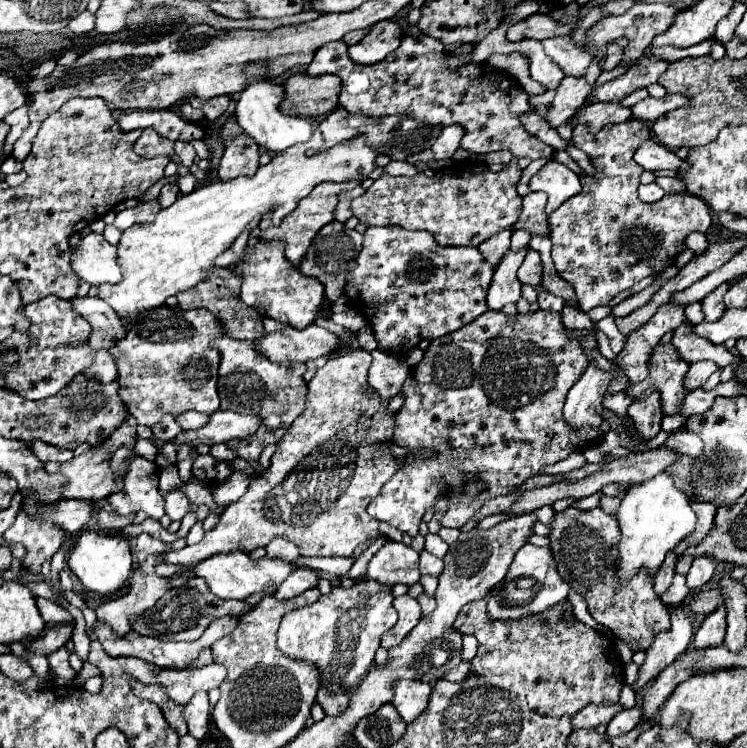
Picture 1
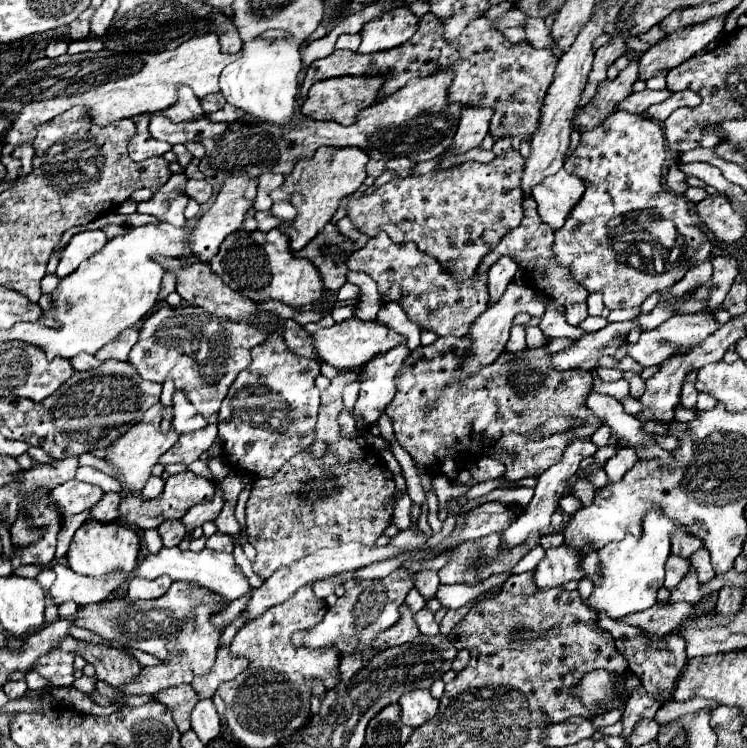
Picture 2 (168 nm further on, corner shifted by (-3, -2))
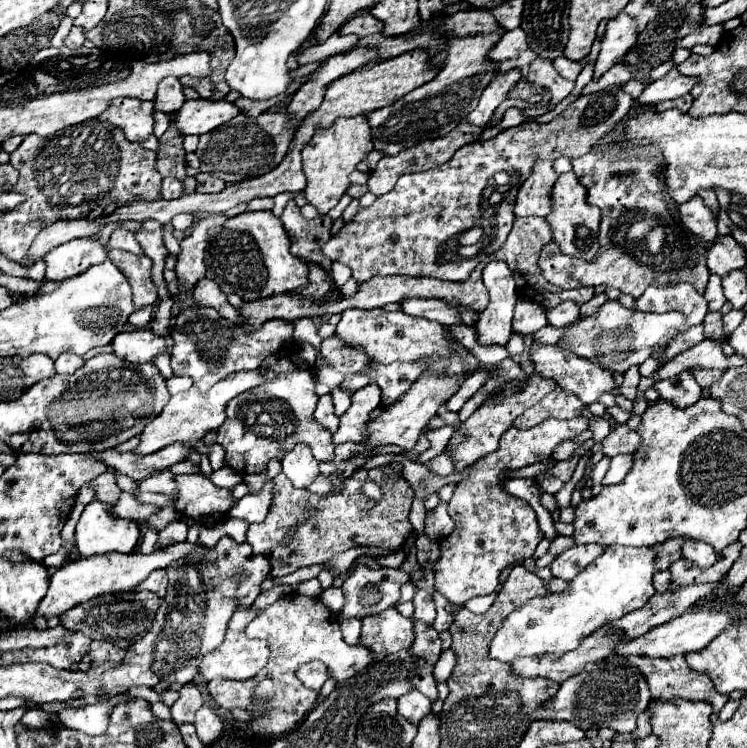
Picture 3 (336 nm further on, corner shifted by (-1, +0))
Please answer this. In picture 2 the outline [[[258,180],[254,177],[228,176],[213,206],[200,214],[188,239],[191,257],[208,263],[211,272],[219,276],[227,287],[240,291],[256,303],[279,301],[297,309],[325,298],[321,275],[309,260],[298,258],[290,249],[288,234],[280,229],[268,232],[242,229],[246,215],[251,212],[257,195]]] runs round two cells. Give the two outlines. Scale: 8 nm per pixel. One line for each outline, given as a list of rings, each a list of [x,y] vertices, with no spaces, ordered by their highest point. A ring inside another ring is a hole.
[[[228,176],[224,180],[224,184],[220,187],[220,191],[216,194],[217,198],[213,202],[213,206],[200,214],[194,222],[188,239],[188,248],[191,257],[195,257],[198,262],[209,263],[213,256],[217,255],[223,240],[232,232],[242,227],[246,215],[251,212],[252,204],[257,195],[258,180],[254,177],[244,176]]]
[[[278,228],[268,232],[237,229],[223,240],[219,252],[208,264],[211,272],[219,276],[227,287],[240,291],[256,303],[274,300],[301,309],[326,296],[321,275],[315,265],[296,257],[290,249],[288,234]]]

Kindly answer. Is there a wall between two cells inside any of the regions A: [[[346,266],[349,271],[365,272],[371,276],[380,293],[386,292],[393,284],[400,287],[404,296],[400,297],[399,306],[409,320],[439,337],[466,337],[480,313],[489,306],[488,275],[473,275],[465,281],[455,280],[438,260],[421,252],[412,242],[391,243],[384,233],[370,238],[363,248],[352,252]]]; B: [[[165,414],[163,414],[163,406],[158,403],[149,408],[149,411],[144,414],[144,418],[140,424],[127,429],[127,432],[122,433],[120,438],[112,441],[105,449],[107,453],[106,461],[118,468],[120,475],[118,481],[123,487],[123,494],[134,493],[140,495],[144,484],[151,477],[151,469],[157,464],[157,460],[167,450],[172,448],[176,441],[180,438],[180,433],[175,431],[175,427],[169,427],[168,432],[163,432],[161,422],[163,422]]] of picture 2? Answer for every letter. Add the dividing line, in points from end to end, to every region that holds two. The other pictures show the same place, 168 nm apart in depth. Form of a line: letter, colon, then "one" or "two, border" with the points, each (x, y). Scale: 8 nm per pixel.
A: one
B: one

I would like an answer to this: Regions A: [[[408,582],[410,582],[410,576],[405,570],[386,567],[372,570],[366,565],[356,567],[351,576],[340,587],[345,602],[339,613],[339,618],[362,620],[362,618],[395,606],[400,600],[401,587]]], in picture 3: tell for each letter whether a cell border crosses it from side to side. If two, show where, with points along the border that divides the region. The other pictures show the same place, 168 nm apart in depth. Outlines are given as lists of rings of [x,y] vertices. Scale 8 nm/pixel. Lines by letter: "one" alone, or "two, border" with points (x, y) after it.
A: one

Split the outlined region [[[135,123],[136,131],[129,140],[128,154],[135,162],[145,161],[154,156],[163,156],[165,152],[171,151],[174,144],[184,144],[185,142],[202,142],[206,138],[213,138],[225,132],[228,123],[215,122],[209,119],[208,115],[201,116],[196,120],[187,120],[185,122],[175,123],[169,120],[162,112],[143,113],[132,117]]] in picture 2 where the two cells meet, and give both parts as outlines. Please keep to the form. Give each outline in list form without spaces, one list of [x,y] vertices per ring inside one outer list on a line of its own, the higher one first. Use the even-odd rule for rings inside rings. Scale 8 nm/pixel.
[[[154,112],[148,121],[148,131],[153,138],[174,145],[213,138],[225,132],[227,125],[226,122],[211,121],[208,115],[196,120],[175,123],[162,112]]]
[[[143,113],[132,117],[135,123],[136,131],[129,140],[128,154],[135,162],[145,161],[154,156],[163,156],[165,152],[171,151],[172,145],[150,136],[148,131],[148,121],[150,121],[151,113]]]

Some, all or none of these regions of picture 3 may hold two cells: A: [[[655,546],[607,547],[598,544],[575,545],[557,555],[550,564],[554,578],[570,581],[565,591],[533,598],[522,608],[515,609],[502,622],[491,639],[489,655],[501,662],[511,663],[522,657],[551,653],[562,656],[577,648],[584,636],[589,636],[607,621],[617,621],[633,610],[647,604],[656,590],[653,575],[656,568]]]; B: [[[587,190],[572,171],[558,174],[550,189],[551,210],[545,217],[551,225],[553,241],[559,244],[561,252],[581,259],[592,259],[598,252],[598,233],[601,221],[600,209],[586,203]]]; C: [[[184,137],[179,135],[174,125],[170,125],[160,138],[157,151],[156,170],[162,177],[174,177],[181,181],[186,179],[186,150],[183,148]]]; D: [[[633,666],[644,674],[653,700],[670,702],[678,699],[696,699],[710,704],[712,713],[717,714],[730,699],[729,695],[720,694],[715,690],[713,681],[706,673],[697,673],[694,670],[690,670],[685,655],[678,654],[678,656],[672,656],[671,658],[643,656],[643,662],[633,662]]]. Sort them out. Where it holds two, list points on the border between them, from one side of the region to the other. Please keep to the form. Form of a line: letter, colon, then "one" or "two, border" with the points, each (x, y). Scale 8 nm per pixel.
A: two, border (604, 547), (592, 561), (575, 577), (569, 580)
B: one
C: one
D: one

